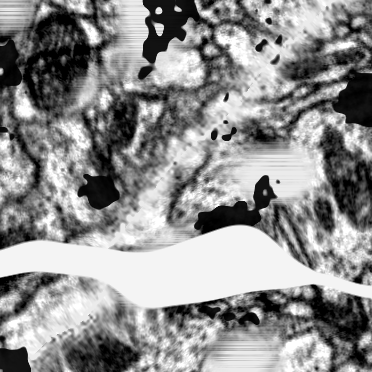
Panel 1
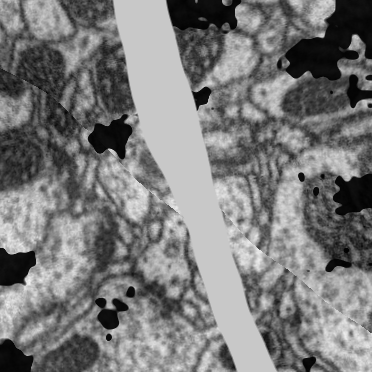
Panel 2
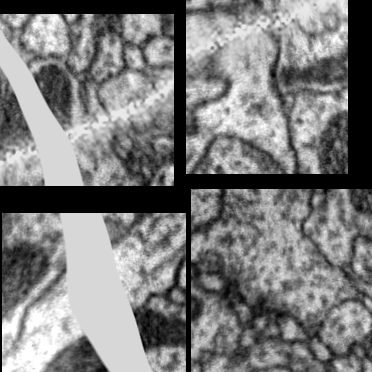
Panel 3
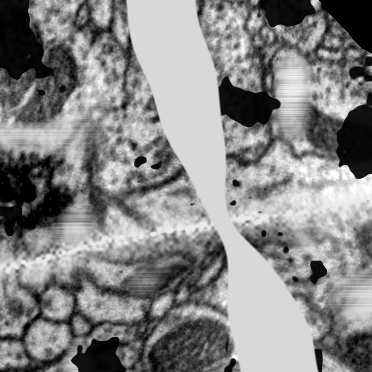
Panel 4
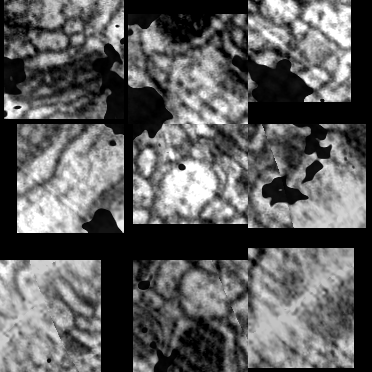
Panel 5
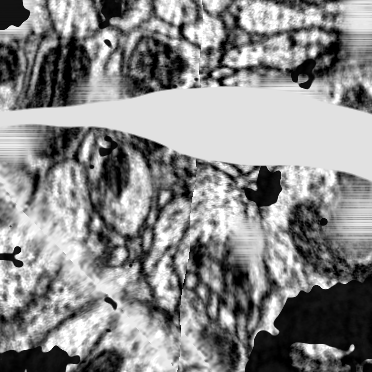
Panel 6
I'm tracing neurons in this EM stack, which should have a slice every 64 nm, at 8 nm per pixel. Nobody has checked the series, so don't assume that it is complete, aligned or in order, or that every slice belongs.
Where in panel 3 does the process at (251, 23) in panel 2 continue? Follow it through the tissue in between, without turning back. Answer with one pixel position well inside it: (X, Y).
(159, 52)

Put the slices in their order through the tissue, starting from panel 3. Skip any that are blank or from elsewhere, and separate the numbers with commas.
3, 4, 5, 1, 6, 2

